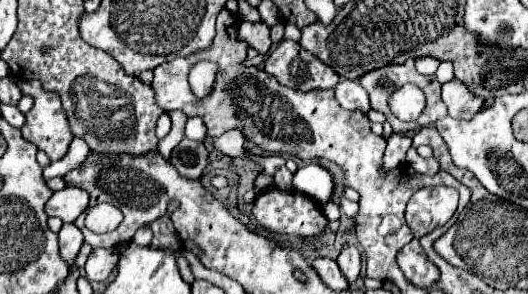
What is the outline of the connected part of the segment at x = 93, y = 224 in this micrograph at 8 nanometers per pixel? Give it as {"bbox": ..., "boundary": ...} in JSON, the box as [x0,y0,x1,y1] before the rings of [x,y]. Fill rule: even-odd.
{"bbox":[86,204,122,232],"boundary":[[[98,204],[88,210],[86,228],[92,232],[112,232],[122,222],[122,212],[112,204]]]}

